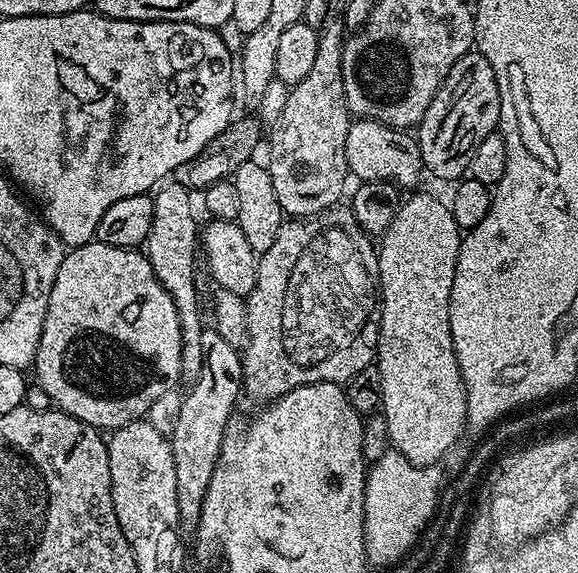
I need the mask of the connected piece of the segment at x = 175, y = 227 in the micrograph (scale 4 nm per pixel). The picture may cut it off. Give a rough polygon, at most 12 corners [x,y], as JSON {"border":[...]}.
{"border":[[190,190],[154,192],[145,254],[183,323],[201,315]]}

